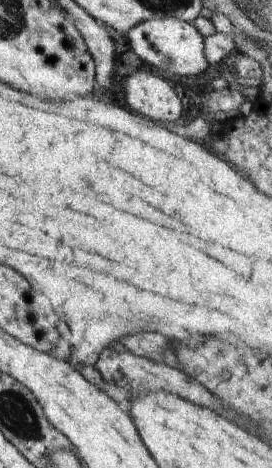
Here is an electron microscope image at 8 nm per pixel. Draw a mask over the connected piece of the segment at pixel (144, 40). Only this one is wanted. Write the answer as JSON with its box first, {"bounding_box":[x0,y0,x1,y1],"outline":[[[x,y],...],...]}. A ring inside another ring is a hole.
{"bounding_box":[125,18,209,78],"outline":[[[175,18],[154,19],[137,24],[125,34],[129,38],[130,49],[141,61],[163,72],[193,78],[205,72],[209,66],[204,52],[205,38],[192,26],[191,23]]]}

